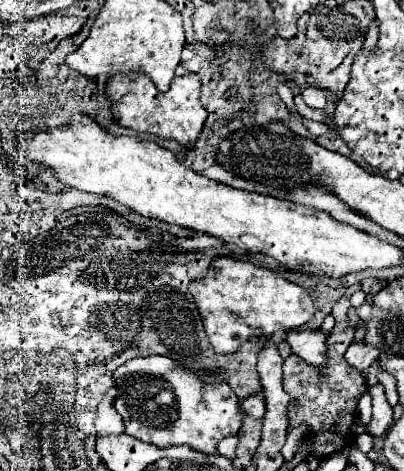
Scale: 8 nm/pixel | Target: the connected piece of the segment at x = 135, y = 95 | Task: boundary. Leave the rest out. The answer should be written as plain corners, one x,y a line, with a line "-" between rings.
143,73
137,75
113,75
107,83
107,97
113,103
113,115
119,125
129,127
139,133
151,133
163,139
175,139
183,147
193,147
199,139
203,123
207,119
207,111
199,101
201,95
201,79
199,75
183,75
171,81
171,89
167,93
157,91
153,81

